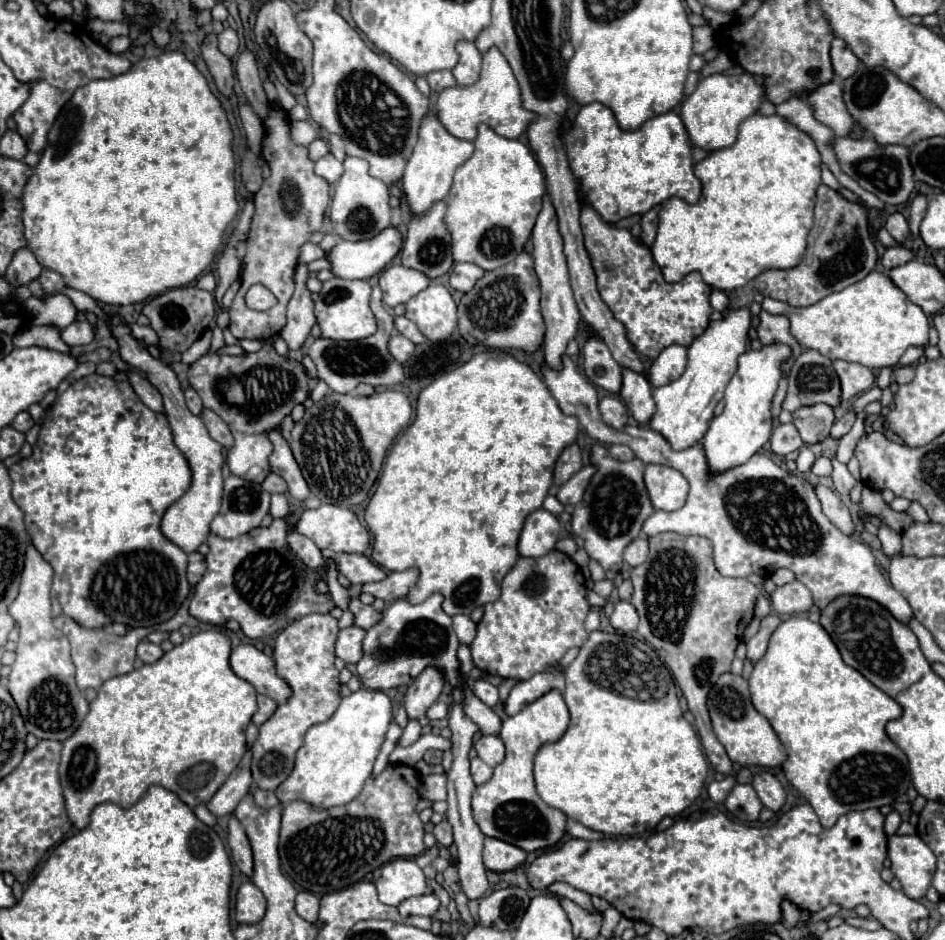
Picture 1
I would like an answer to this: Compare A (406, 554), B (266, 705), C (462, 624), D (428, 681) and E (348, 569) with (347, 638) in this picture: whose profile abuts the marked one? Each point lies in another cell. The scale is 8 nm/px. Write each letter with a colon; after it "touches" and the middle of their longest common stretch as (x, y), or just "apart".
A: apart
B: apart
C: apart
D: apart
E: apart

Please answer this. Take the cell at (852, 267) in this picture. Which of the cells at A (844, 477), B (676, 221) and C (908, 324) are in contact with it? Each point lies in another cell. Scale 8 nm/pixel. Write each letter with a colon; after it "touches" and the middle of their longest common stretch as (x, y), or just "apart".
A: apart
B: touches (806, 241)
C: touches (836, 291)

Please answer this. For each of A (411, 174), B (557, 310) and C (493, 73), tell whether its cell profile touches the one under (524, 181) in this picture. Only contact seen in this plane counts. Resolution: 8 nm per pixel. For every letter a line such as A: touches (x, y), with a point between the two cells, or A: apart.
A: touches (456, 169)
B: touches (537, 216)
C: touches (494, 131)

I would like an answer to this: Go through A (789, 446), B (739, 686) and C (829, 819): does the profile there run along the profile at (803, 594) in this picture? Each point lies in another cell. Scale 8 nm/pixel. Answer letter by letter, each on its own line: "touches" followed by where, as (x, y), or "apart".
A: apart
B: apart
C: touches (796, 614)

